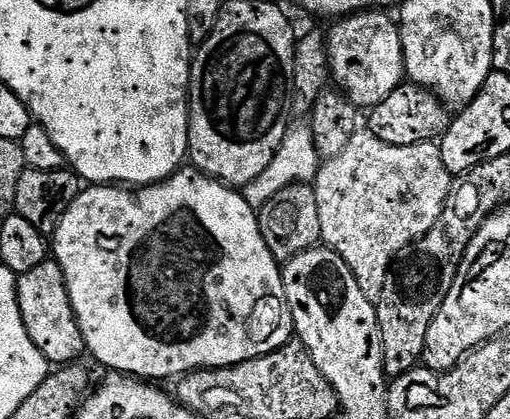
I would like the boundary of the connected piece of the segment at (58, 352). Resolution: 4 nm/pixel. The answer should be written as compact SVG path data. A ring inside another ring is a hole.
M49 258L41 262L41 266L33 266L33 270L22 273L18 281L17 298L21 306L21 318L25 322L25 330L29 330L29 338L33 338L33 346L41 350L51 366L76 363L80 359L78 356L87 352L87 347L59 263Z

